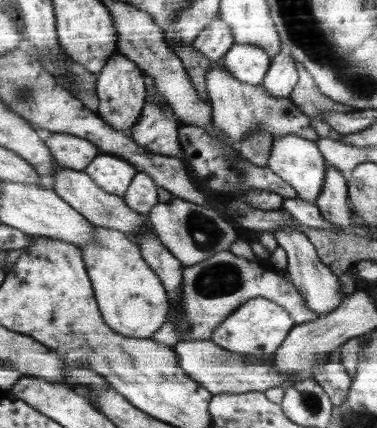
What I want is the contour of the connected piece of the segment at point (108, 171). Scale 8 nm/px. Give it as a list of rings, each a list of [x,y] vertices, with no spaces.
[[[108,153],[98,155],[84,171],[102,190],[119,197],[124,196],[138,173],[136,167],[127,159]]]

